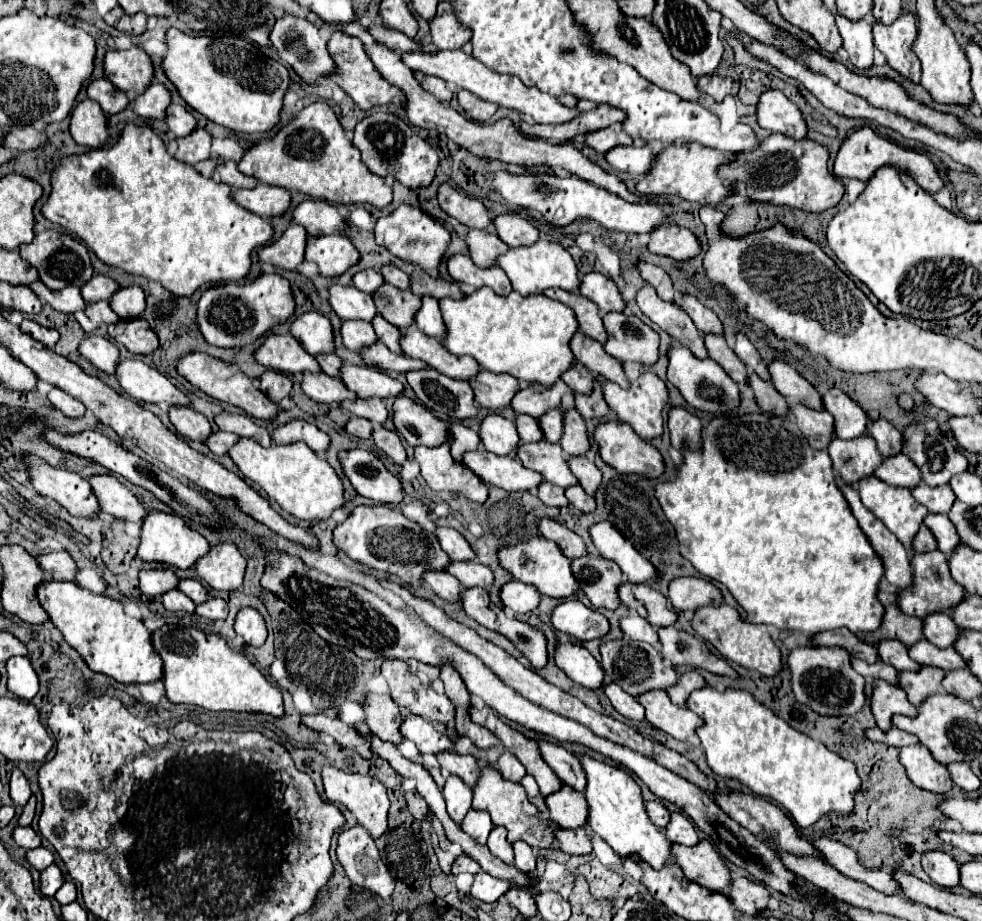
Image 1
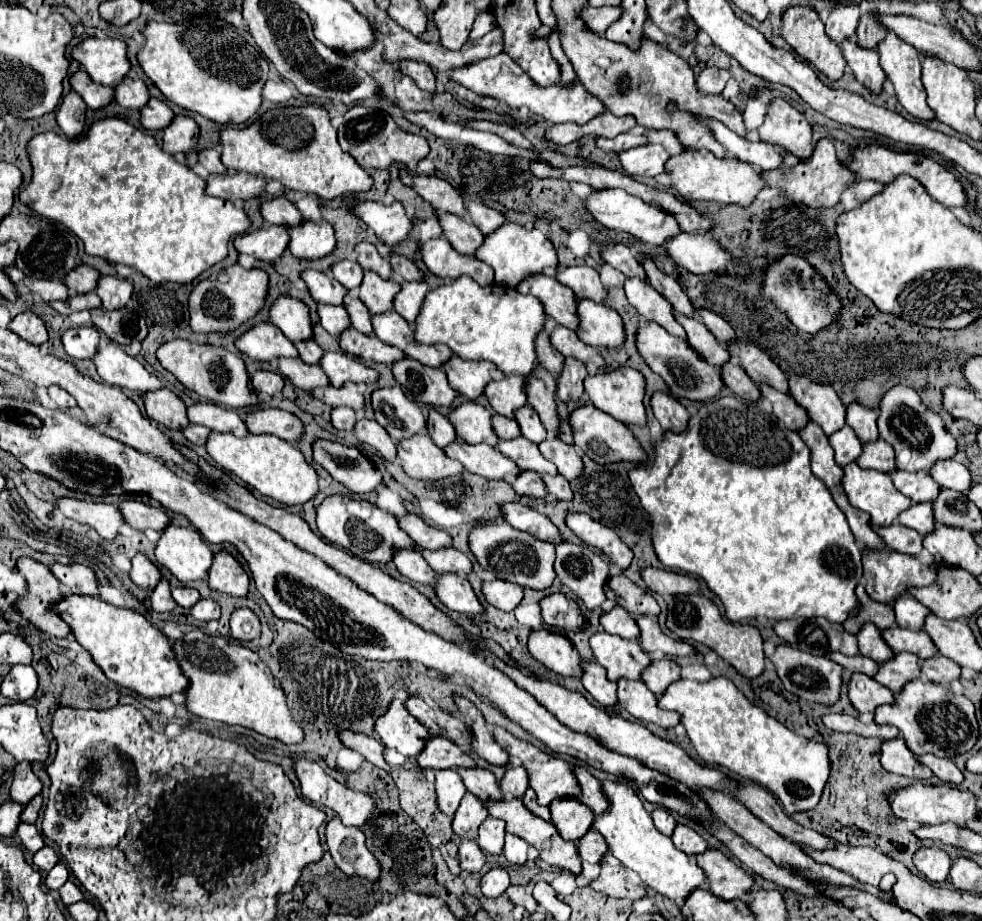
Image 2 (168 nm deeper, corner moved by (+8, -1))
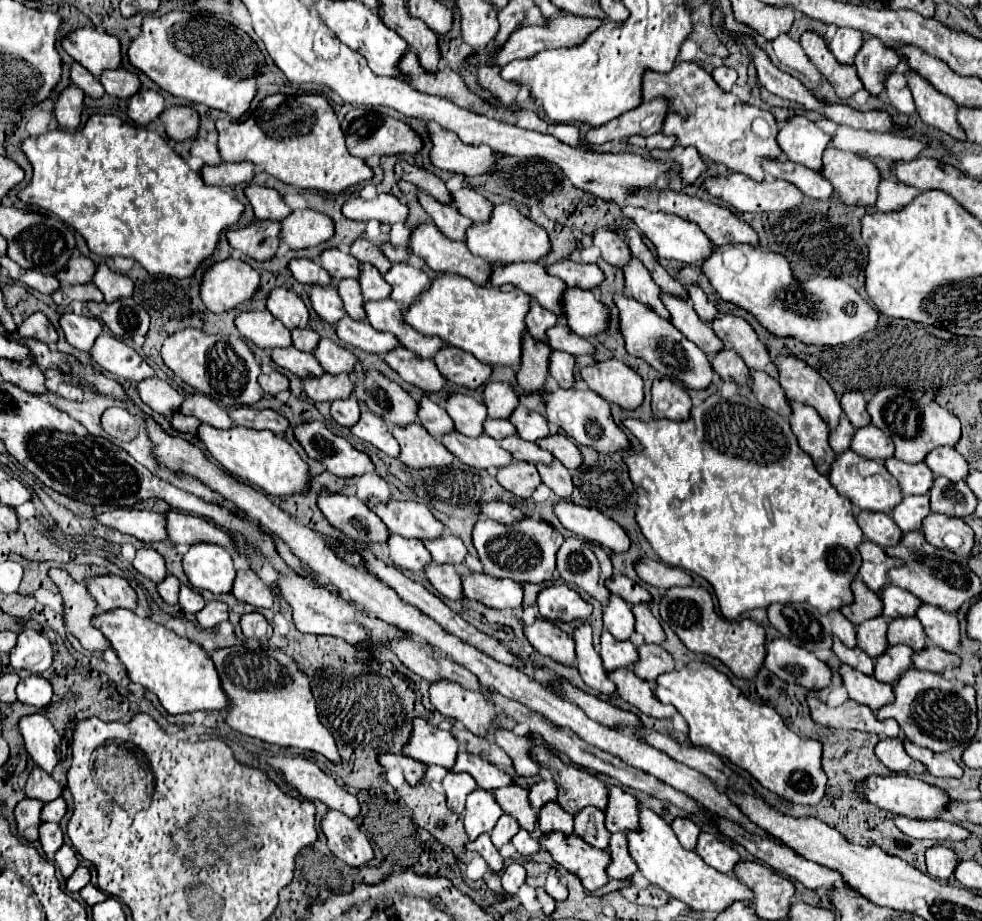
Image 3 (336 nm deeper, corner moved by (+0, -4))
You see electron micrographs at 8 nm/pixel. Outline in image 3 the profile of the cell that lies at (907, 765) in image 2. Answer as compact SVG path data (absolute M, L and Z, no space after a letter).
M882 738L876 748L874 748L878 760L882 764L886 764L892 772L902 772L902 774L922 774L926 772L926 768L912 760L906 752L904 752L904 746L902 746L902 740L900 738Z

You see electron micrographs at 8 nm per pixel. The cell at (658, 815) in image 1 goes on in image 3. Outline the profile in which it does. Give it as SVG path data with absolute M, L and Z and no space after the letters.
M676 818L672 822L672 830L676 832L676 836L684 848L688 848L688 850L696 848L700 826L696 826L690 818Z

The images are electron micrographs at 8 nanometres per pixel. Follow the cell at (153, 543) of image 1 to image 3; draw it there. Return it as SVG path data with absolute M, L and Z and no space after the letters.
M196 544L184 554L184 572L194 588L212 594L228 594L232 590L236 568L232 554L214 544Z

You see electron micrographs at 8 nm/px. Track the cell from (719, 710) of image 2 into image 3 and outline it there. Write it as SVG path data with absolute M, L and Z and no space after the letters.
M692 660L688 662L684 668L680 670L672 670L666 674L660 674L656 678L656 686L654 686L654 696L662 702L662 704L672 704L688 722L688 738L694 746L700 748L708 748L724 758L728 758L732 764L736 764L738 768L746 770L754 780L758 780L764 788L768 788L770 792L776 792L778 796L784 796L788 800L794 800L794 804L818 804L824 796L824 786L826 786L826 776L820 768L820 760L822 760L822 744L818 740L812 738L800 738L796 732L792 732L784 720L780 718L780 714L764 704L756 704L750 702L736 686L732 686L732 682L718 672L712 664L704 662L704 660Z

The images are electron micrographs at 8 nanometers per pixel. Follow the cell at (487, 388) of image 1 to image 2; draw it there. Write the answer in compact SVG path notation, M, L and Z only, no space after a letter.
M452 355L452 359L444 363L442 369L448 375L450 387L474 401L484 393L486 385L492 381L490 371L496 369L496 365L488 361L464 361L458 355Z

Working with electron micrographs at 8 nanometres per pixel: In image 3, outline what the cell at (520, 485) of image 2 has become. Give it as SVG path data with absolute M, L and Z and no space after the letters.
M510 462L508 466L498 468L496 480L502 488L512 492L518 498L528 498L540 484L540 474L530 462Z

